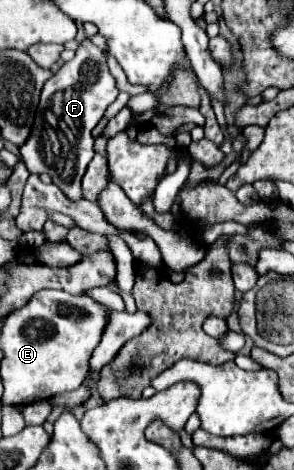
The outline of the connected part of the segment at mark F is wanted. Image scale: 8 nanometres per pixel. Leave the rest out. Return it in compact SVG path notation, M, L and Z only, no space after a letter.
M89 39L81 43L77 55L45 83L39 99L39 109L27 141L19 147L21 159L31 173L47 173L53 183L69 197L81 199L81 177L93 159L93 127L103 117L109 103L119 95L111 77L105 55Z

